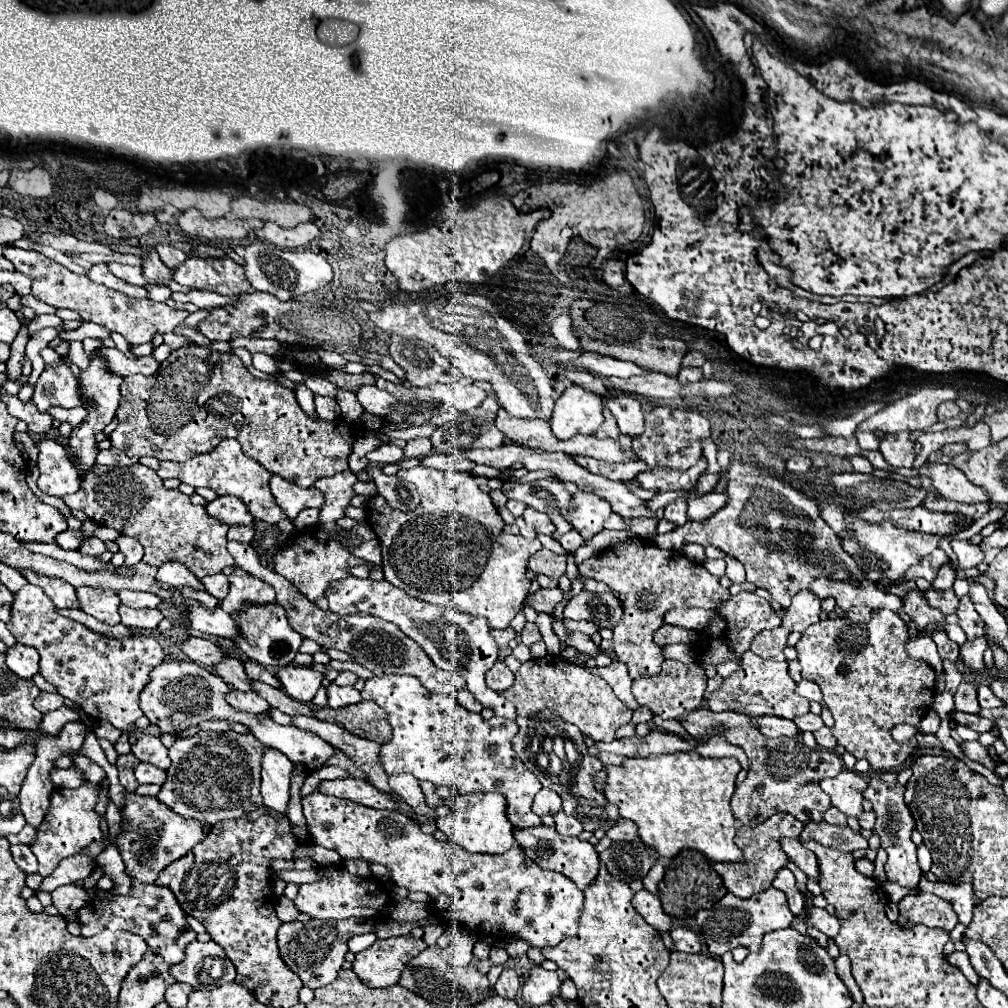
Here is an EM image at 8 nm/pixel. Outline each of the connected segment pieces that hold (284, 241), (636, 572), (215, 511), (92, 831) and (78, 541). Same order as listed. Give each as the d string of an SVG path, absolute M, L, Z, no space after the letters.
M267 222L261 230L255 230L255 234L257 234L257 238L271 242L279 248L295 250L295 248L307 246L311 240L315 240L319 236L319 228L313 222L305 222L305 224L299 224L297 228L285 230L273 222Z
M629 540L615 548L607 548L603 554L591 556L585 562L581 562L579 572L587 578L605 582L619 596L625 616L613 628L613 650L615 650L617 660L621 660L629 668L629 676L633 680L643 678L643 676L657 676L661 672L663 656L661 656L661 648L653 642L653 632L663 624L665 612L669 612L671 608L679 608L679 606L697 606L697 608L713 610L717 608L721 600L727 600L731 596L729 590L719 584L719 578L713 576L703 564L689 560L681 552L665 552L657 548L651 540Z
M219 496L207 504L207 514L227 526L253 526L255 518L247 506L235 496Z
M85 782L83 786L69 790L69 788L55 788L51 796L51 806L37 828L37 840L31 844L33 854L39 860L39 874L51 876L53 870L59 866L59 862L73 854L85 854L85 856L99 856L109 844L109 836L101 840L101 816L95 812L95 804L99 802L101 786Z
M87 518L83 522L83 528L81 530L65 530L61 532L61 536L57 536L57 544L65 550L79 550L79 546L89 540L93 536L93 532L97 530L97 522Z

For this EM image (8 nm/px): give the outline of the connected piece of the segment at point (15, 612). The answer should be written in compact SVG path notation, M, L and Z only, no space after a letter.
M33 584L23 586L15 594L11 608L9 632L19 644L33 646L39 656L39 674L57 686L59 694L73 700L85 714L95 720L111 722L119 730L127 730L143 716L139 708L139 694L149 684L149 674L165 660L165 652L153 636L131 638L107 638L93 632L85 624L69 620L59 614L49 596Z

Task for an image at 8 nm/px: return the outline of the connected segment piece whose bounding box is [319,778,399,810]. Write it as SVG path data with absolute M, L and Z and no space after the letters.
M353 778L333 780L333 782L325 780L325 782L321 782L319 792L329 794L329 796L337 796L337 798L347 798L347 800L353 800L353 802L369 806L369 808L395 810L399 806L397 798L393 798L387 792L381 792L379 788L375 788L367 780L353 780Z

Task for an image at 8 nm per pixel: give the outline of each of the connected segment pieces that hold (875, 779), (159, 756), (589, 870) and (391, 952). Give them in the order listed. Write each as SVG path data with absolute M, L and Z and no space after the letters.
M887 770L887 772L875 772L869 778L869 786L865 788L863 796L873 804L873 812L877 816L873 832L881 838L881 848L887 852L887 862L885 862L885 874L887 882L895 882L911 892L919 892L919 880L923 876L919 862L917 862L917 846L911 842L911 832L915 830L915 820L911 816L909 806L903 800L905 786L897 782L897 772Z
M133 730L133 732L131 732L131 738L133 738L133 742L131 742L131 752L133 752L141 762L155 764L155 766L161 768L161 770L167 770L167 768L171 766L167 748L161 744L159 736L151 736L151 734Z
M547 826L523 828L523 830L515 828L515 840L527 852L527 856L533 858L541 868L565 874L581 890L591 886L599 874L599 854L591 842L583 842L579 838L565 838L565 836L557 834L555 828L547 828Z
M413 936L377 940L375 946L357 954L353 970L371 988L385 988L399 982L401 972L407 968L411 958L421 954L427 944Z

